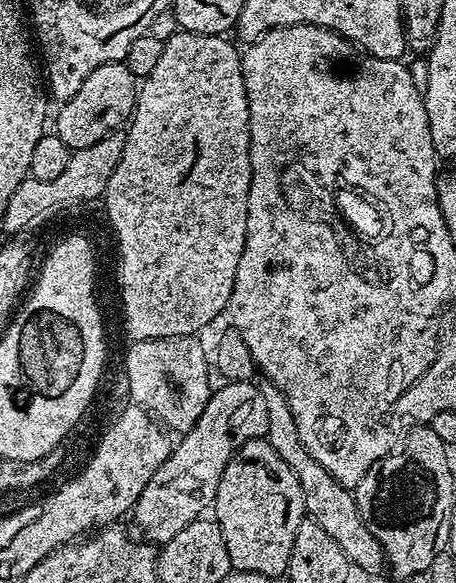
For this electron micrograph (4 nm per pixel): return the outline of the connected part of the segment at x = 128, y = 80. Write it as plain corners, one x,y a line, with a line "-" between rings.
126,61
101,64
101,68
93,68
89,76
85,76
85,84
77,88
77,92
58,107
59,115
53,118
53,133
65,143
68,150
89,148
89,144
97,144
108,137
119,125
130,119
137,97
137,80
133,72
129,72

